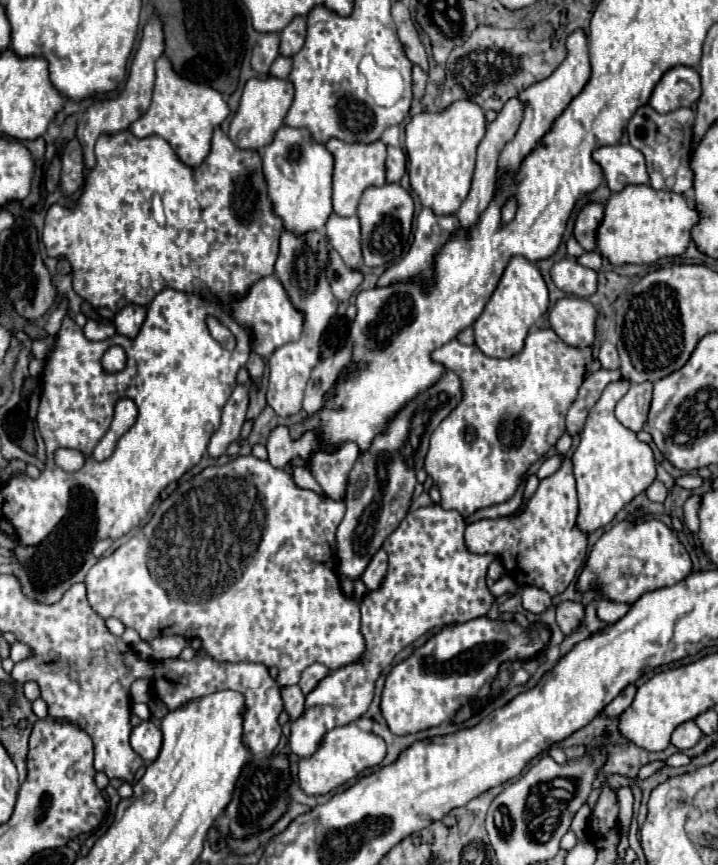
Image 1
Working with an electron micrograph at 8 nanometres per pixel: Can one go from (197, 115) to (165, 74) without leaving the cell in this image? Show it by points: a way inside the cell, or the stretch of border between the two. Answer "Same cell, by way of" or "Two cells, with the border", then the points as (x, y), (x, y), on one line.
Same cell, by way of (186, 92)

